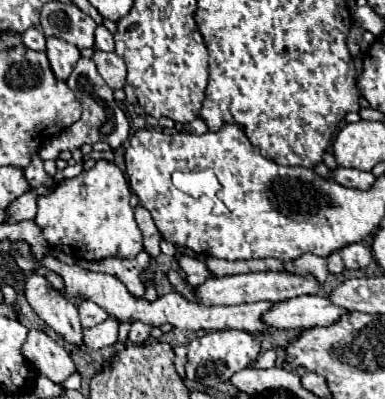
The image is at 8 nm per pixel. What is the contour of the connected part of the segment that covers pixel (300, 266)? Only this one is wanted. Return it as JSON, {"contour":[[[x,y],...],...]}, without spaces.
{"contour":[[[303,254],[299,256],[297,260],[291,260],[291,262],[283,262],[283,266],[289,270],[289,272],[295,272],[295,274],[313,274],[321,284],[325,282],[329,270],[327,270],[327,260],[321,258],[321,256],[315,256],[315,254]]]}

